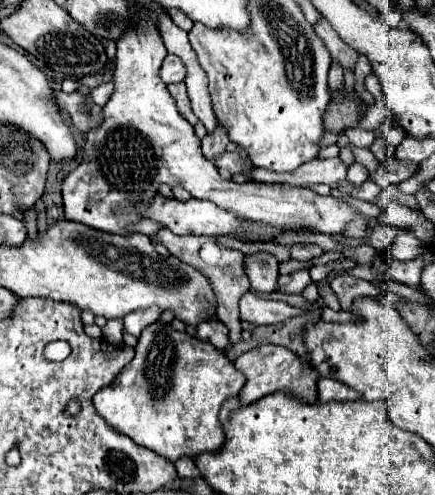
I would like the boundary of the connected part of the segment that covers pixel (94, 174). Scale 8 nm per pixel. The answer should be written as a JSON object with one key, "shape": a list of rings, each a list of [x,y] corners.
{"shape":[[[133,21],[133,27],[129,27],[125,33],[121,33],[121,37],[117,39],[117,57],[115,57],[115,91],[113,91],[113,95],[111,95],[109,103],[103,107],[103,123],[101,123],[101,127],[99,127],[99,129],[95,129],[95,131],[91,131],[91,133],[87,133],[87,137],[85,137],[83,161],[81,161],[81,163],[79,163],[79,167],[77,167],[75,171],[71,171],[71,173],[65,177],[65,181],[63,181],[63,205],[65,205],[65,217],[67,217],[69,221],[77,221],[77,223],[91,225],[91,227],[95,227],[95,229],[99,229],[99,231],[119,233],[119,235],[129,235],[129,231],[127,231],[125,227],[127,227],[129,223],[135,223],[135,221],[139,221],[139,219],[141,219],[141,217],[139,217],[139,213],[135,211],[137,207],[135,207],[135,201],[133,201],[131,193],[133,193],[133,195],[137,195],[137,193],[151,193],[151,195],[155,195],[155,193],[157,193],[157,189],[159,189],[159,185],[167,183],[167,185],[171,185],[171,187],[175,187],[175,185],[189,187],[189,193],[191,193],[191,197],[193,197],[193,199],[207,199],[207,201],[215,203],[217,207],[221,207],[221,209],[225,209],[225,211],[231,211],[231,213],[233,213],[233,215],[237,215],[237,217],[251,219],[251,221],[261,221],[261,223],[273,225],[273,227],[277,227],[277,229],[315,229],[315,231],[321,231],[321,233],[327,233],[327,235],[343,233],[345,225],[347,225],[353,217],[357,217],[357,215],[359,215],[359,213],[357,213],[351,205],[347,205],[343,199],[337,199],[337,197],[331,197],[331,195],[329,195],[329,197],[323,197],[323,195],[313,193],[313,191],[311,191],[311,189],[307,189],[307,187],[263,185],[263,183],[255,183],[255,181],[247,181],[247,183],[233,183],[233,181],[223,179],[223,177],[219,175],[217,167],[215,167],[209,159],[205,159],[205,155],[201,153],[201,139],[197,139],[197,135],[195,135],[193,127],[191,127],[191,125],[189,125],[189,123],[187,123],[187,121],[177,113],[177,109],[175,109],[175,105],[173,105],[173,97],[169,95],[169,91],[167,91],[165,83],[163,83],[163,81],[161,81],[161,77],[159,77],[159,67],[161,67],[161,63],[163,63],[165,55],[167,55],[167,49],[165,49],[165,45],[163,45],[163,41],[161,41],[159,29],[153,29],[153,25],[149,25],[149,21]]]}

